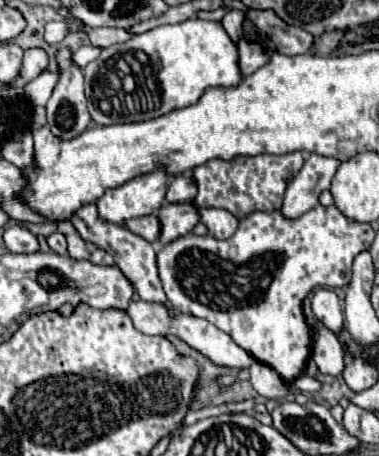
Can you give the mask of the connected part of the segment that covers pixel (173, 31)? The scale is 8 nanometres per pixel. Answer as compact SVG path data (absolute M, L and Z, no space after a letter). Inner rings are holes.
M189 18L103 48L99 58L85 66L85 96L91 118L99 126L109 126L143 122L177 108L193 106L207 88L237 86L241 78L237 44L225 34L221 22ZM125 76L135 80L135 88L123 88Z

